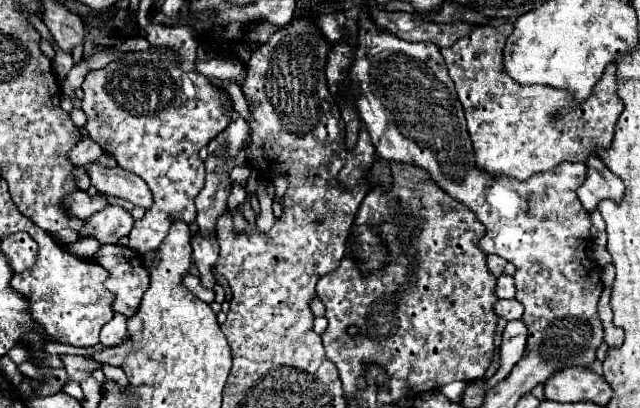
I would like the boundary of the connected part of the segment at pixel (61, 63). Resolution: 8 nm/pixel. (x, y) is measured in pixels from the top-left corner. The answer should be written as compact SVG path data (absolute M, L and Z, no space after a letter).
M53 41L53 48L55 56L52 60L52 69L56 78L61 81L74 66L74 61L72 55L63 51L55 41Z

